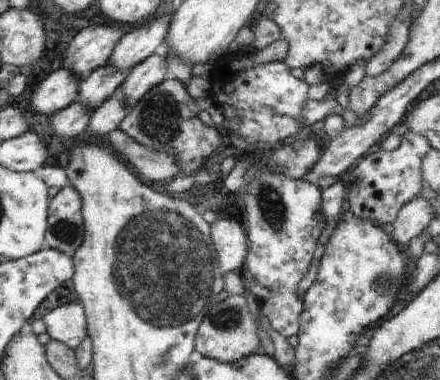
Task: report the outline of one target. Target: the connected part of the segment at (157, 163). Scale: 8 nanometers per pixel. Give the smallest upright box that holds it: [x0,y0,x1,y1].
[108,127,182,184]

